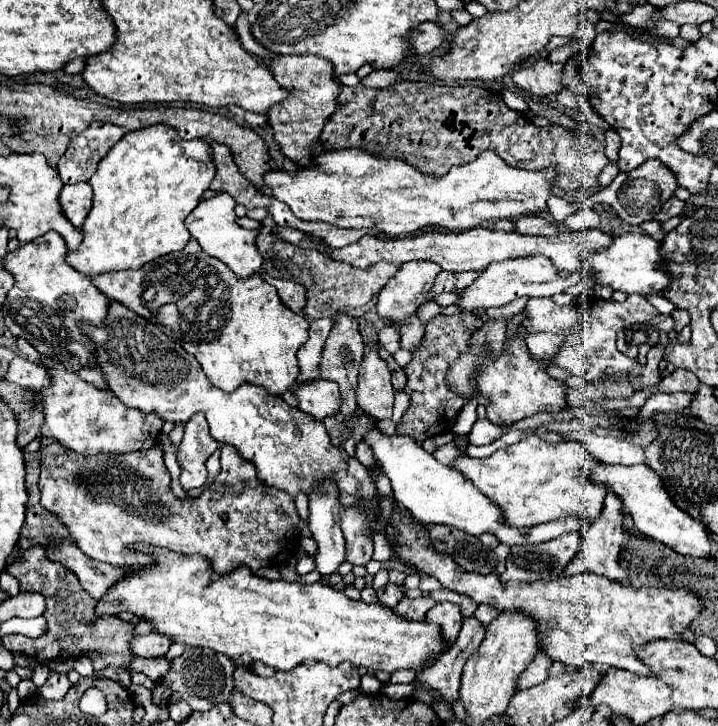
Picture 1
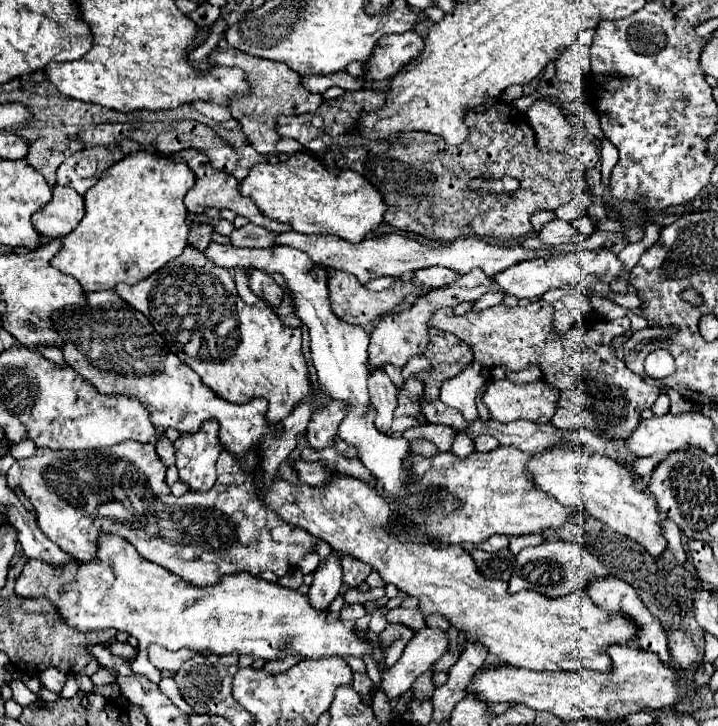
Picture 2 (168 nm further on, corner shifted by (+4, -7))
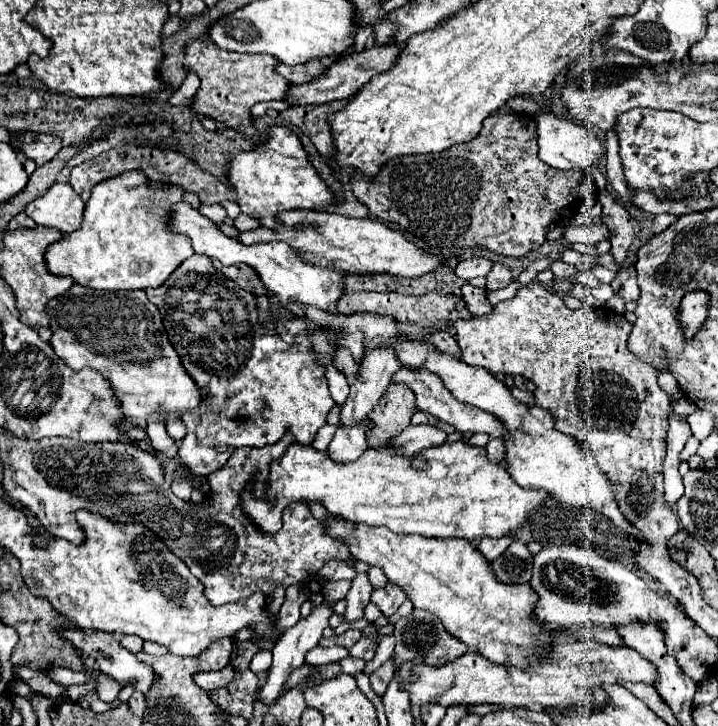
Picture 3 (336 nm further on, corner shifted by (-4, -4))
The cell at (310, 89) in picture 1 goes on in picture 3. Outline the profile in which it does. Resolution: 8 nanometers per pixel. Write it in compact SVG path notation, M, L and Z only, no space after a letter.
M195 39L195 41L187 43L187 47L185 47L185 69L189 73L195 73L201 79L201 87L191 101L191 111L199 117L211 117L217 123L223 123L227 129L235 129L235 131L241 131L245 135L257 135L257 131L253 127L253 117L249 113L251 105L255 105L257 101L283 99L285 93L287 93L289 83L287 83L287 79L283 79L275 71L277 63L279 61L271 55L247 55L247 53L223 51L223 49L215 47L215 43L209 43L207 39Z

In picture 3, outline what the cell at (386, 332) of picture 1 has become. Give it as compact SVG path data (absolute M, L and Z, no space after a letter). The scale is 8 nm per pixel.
M401 367L399 371L395 371L395 375L391 377L393 383L407 383L407 387L417 395L417 407L425 413L431 413L433 417L453 425L459 433L487 433L491 437L503 437L507 431L505 427L501 425L501 421L497 417L491 417L489 413L477 409L477 407L471 407L471 405L465 405L465 403L459 403L451 391L447 391L447 387L443 387L443 381L429 373L429 371L413 371L413 369L407 369L407 367Z

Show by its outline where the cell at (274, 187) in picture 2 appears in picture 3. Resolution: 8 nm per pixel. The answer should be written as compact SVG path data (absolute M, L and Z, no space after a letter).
M271 125L267 141L257 143L251 151L237 153L227 163L227 185L235 189L241 213L259 221L261 227L279 227L275 215L285 209L315 209L329 207L333 195L321 181L317 171L307 159L307 151L291 129L283 125Z

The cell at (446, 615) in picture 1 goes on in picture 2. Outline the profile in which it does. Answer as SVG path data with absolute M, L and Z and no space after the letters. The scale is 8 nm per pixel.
M425 626L413 634L395 666L381 674L381 690L389 700L399 698L449 650L449 636L441 628Z

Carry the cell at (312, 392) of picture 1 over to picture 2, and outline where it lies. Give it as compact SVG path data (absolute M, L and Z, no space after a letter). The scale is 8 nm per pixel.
M329 402L325 408L317 410L311 416L311 422L307 424L307 442L313 448L325 448L333 444L333 438L337 436L337 426L343 420L343 402Z

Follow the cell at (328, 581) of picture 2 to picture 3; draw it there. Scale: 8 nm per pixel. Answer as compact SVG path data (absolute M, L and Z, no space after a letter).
M321 603L319 607L313 607L313 611L311 611L311 615L307 619L299 619L297 625L287 629L283 633L283 637L275 643L275 647L271 649L273 651L273 665L269 669L269 675L267 675L267 683L259 691L259 697L265 701L265 705L275 705L275 701L285 693L285 689L287 689L285 685L287 685L287 679L289 679L291 671L295 671L297 667L305 665L307 651L311 651L319 643L321 633L329 625L329 617L331 615L333 615L333 609L327 603Z

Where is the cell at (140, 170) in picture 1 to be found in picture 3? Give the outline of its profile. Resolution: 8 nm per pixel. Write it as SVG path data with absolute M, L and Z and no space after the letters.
M129 171L115 179L99 183L91 199L85 203L83 223L77 231L63 235L45 251L45 265L51 275L73 277L75 283L91 289L125 291L125 289L149 289L161 287L171 271L175 271L187 257L193 255L191 239L187 235L175 235L167 229L167 213L173 203L183 197L183 187L169 185L167 189L151 189L145 185L145 175L141 171Z

